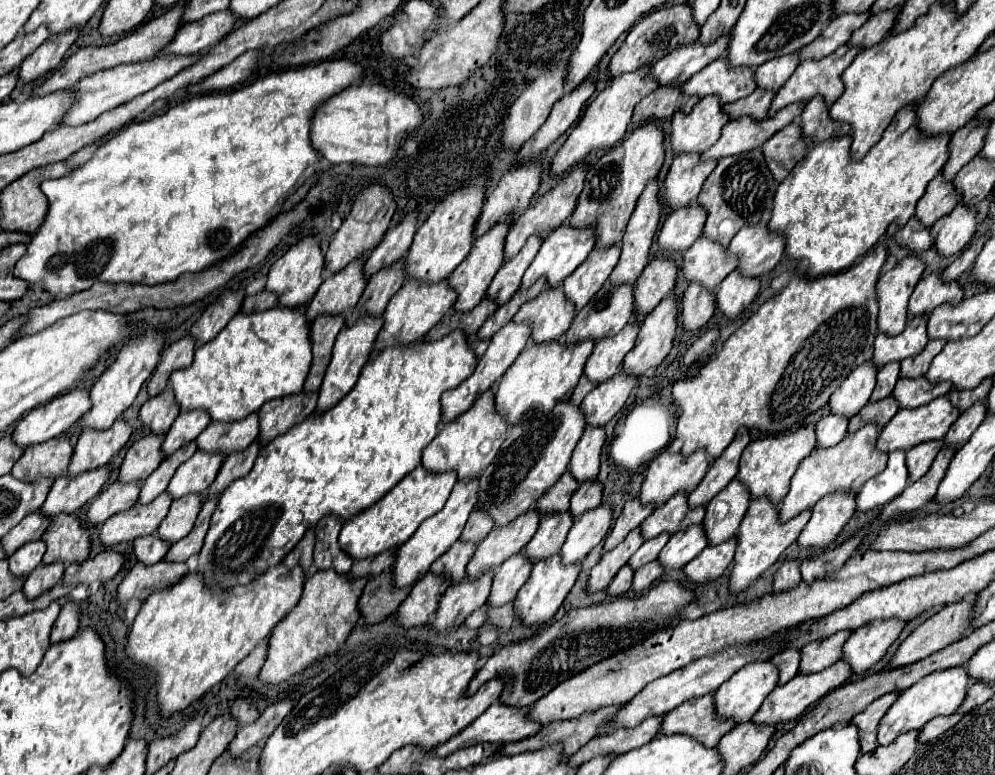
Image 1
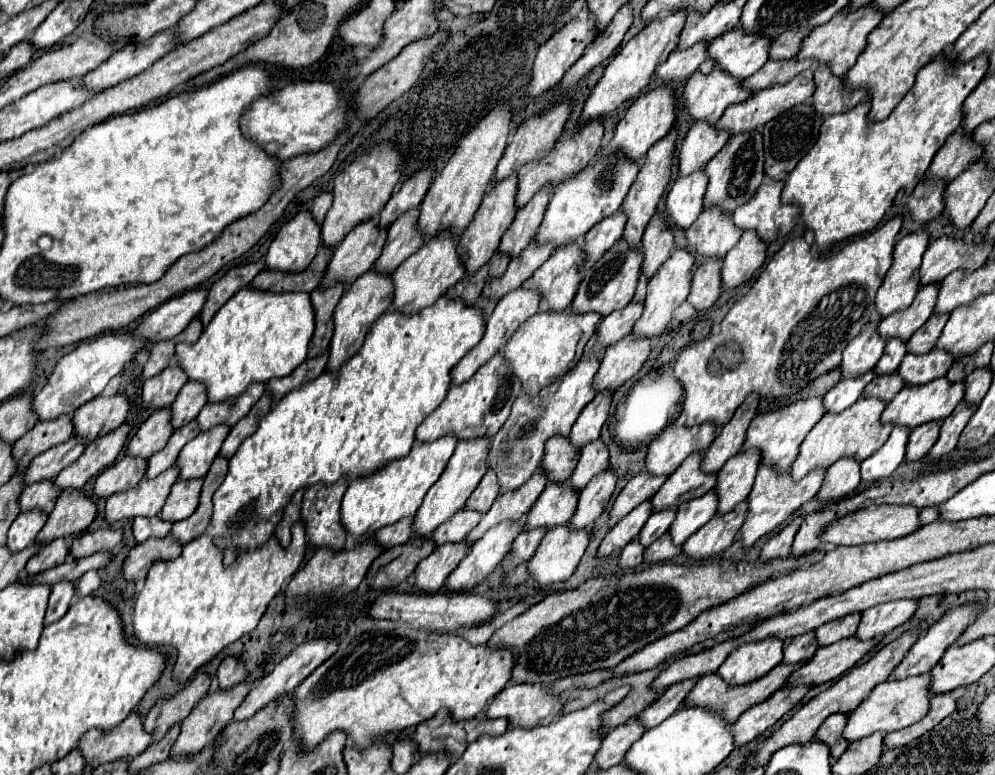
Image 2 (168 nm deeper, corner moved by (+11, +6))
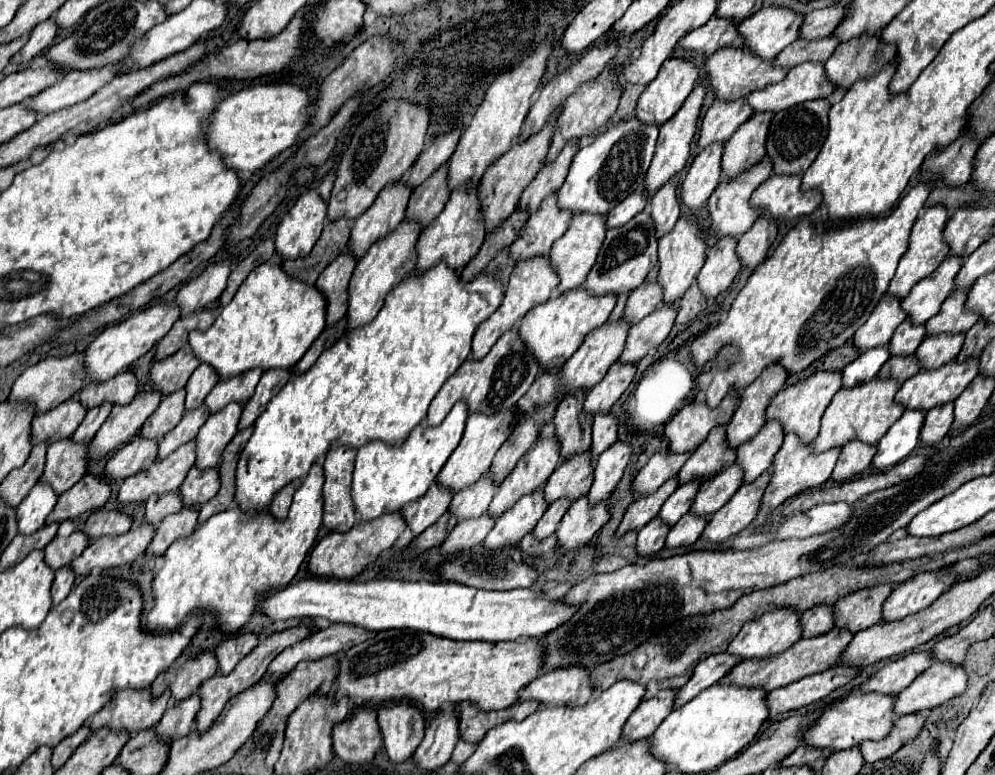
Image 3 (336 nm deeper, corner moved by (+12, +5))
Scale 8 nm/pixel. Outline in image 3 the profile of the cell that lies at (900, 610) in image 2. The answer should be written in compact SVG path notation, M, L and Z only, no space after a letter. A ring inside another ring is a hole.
M923 571L897 585L885 601L883 621L897 621L929 607L941 593L955 585L953 577L937 577L935 571Z

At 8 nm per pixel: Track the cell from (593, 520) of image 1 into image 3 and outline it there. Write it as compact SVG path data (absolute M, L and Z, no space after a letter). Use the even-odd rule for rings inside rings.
M615 441L609 449L605 449L605 453L601 453L595 465L595 481L587 495L591 503L605 501L605 497L613 493L613 489L623 477L631 453L633 453L633 445L625 441Z

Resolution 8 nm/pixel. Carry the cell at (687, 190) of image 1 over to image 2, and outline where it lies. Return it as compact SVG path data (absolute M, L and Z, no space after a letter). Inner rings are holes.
M696 122L678 150L678 176L690 176L692 172L704 168L708 160L722 150L726 140L726 132L718 132L714 126L704 122Z

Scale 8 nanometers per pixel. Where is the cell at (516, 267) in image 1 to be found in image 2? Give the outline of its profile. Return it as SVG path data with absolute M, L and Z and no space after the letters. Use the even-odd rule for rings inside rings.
M546 186L530 200L530 204L526 204L522 210L518 210L512 226L506 230L506 234L500 242L498 254L508 254L510 258L514 258L514 256L518 256L518 252L522 252L522 248L526 248L526 244L530 244L530 240L536 236L536 230L542 222L550 194L552 194L552 190L550 190L550 186Z

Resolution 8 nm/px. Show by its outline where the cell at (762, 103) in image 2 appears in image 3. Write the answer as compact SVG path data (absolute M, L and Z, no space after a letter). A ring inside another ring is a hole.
M801 63L789 71L789 75L775 85L767 85L763 91L751 93L747 103L755 113L783 111L797 103L829 97L833 83L825 77L823 63Z

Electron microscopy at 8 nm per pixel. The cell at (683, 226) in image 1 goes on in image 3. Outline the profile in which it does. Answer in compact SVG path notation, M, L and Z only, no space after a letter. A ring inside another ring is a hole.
M725 143L709 145L709 149L703 149L687 171L681 187L681 199L693 211L697 211L709 199L709 195L721 181L723 145Z

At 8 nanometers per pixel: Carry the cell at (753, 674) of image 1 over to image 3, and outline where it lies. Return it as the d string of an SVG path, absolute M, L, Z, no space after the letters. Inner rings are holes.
M779 607L763 613L753 623L745 623L727 651L745 659L769 657L789 649L799 639L801 613L795 607Z

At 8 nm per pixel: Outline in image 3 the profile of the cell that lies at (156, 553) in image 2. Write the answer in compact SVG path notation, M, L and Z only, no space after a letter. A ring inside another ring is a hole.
M183 507L181 513L173 513L173 517L165 517L165 521L161 521L161 525L157 527L151 545L147 547L147 553L163 555L175 539L191 535L197 527L197 517L199 517L199 509L195 507Z

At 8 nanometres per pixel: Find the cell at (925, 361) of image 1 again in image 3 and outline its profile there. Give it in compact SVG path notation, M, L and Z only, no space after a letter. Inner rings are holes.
M951 293L941 311L925 323L927 335L969 331L969 327L977 323L977 317L973 317L973 313L965 313L965 297L967 293Z

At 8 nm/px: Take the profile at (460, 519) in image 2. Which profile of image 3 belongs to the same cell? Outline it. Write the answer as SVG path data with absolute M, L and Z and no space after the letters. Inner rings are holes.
M485 473L485 477L481 477L481 481L469 485L469 489L463 489L461 493L457 493L451 501L451 513L457 515L459 521L469 519L469 517L481 517L493 495L495 495L495 487L497 483L493 481L491 473Z

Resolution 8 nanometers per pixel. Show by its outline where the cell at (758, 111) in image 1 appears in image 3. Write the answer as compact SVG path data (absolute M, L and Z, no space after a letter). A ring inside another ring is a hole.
M833 35L817 39L817 41L805 41L799 39L793 45L789 45L785 51L781 51L775 59L775 65L781 67L795 67L799 63L805 61L817 61L817 63L825 63L831 55L833 49L839 45L839 41L833 41Z

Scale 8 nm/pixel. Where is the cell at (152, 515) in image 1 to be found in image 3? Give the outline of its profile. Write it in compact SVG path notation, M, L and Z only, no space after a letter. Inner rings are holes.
M195 439L181 445L181 449L173 451L169 457L157 459L149 471L135 473L127 477L119 489L119 501L145 501L153 493L163 495L169 491L177 491L183 483L187 471L195 463Z

